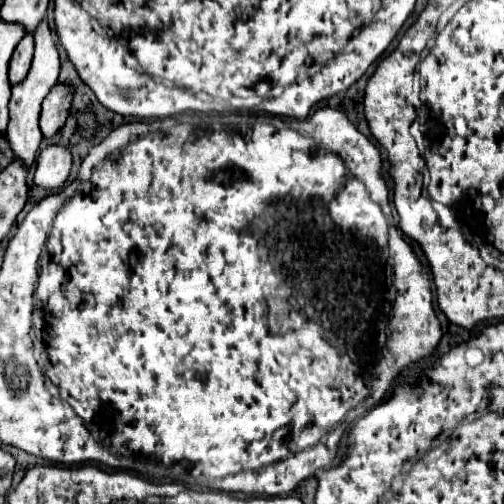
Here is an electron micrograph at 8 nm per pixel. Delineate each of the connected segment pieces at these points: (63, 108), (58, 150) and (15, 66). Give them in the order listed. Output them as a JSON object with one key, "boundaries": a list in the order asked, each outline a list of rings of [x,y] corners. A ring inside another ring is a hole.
{"boundaries":[[[[58,82],[48,92],[48,96],[42,102],[42,114],[40,114],[40,128],[44,136],[56,134],[64,126],[72,110],[72,98],[74,98],[72,86],[64,82]]],[[[62,144],[46,146],[38,156],[34,184],[48,190],[62,188],[70,174],[70,166],[72,166],[72,154],[66,146]]],[[[26,34],[20,44],[16,46],[12,60],[10,60],[10,84],[18,84],[26,78],[28,70],[30,70],[30,62],[32,62],[32,54],[34,54],[34,38],[30,34]]]]}

